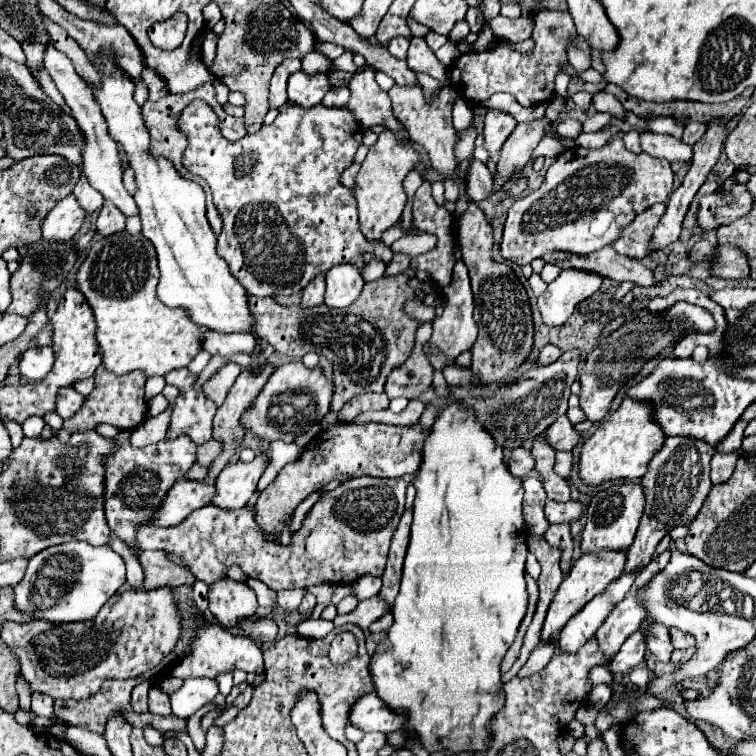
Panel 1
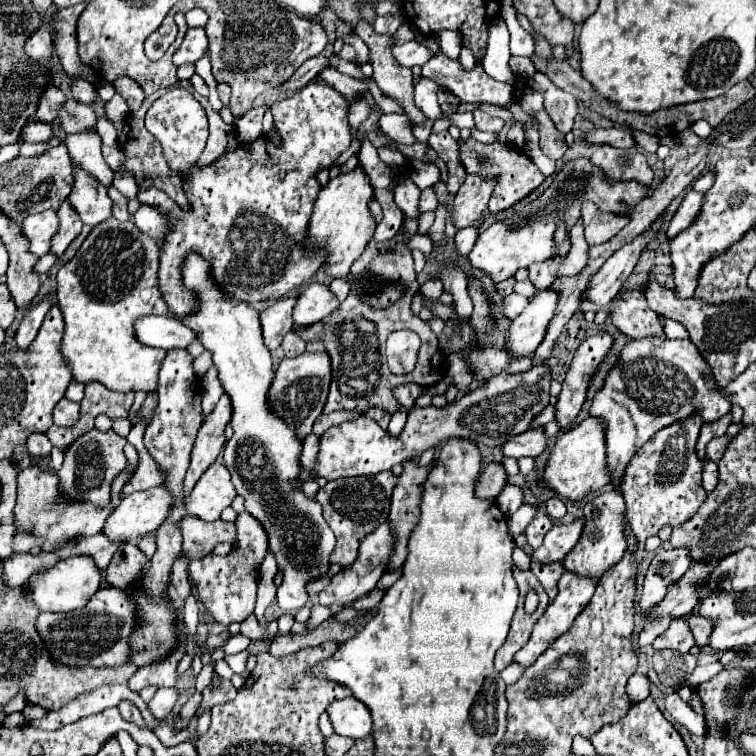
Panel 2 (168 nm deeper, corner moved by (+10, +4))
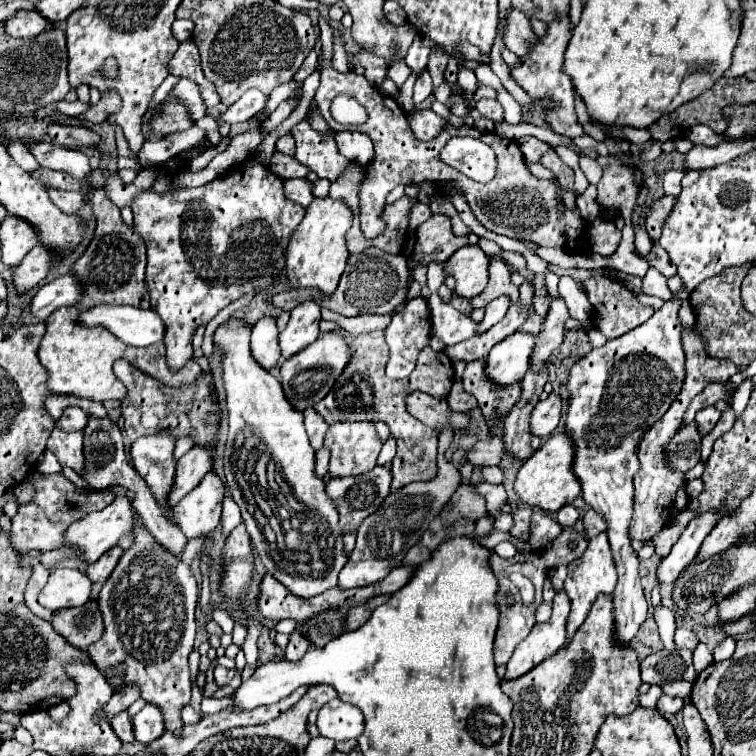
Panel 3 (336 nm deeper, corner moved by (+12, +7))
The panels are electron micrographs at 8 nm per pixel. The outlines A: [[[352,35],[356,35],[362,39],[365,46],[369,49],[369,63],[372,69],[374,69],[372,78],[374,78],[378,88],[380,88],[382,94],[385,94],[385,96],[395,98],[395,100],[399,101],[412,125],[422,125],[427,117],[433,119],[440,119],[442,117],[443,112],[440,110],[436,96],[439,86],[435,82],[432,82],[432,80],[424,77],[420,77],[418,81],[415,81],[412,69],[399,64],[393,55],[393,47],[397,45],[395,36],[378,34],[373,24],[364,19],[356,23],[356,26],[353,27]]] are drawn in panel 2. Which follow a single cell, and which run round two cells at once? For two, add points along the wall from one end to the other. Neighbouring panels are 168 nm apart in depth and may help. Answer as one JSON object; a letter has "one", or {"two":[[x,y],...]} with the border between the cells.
{"A":{"two":[[415,81],[413,85],[413,103],[426,117]]}}

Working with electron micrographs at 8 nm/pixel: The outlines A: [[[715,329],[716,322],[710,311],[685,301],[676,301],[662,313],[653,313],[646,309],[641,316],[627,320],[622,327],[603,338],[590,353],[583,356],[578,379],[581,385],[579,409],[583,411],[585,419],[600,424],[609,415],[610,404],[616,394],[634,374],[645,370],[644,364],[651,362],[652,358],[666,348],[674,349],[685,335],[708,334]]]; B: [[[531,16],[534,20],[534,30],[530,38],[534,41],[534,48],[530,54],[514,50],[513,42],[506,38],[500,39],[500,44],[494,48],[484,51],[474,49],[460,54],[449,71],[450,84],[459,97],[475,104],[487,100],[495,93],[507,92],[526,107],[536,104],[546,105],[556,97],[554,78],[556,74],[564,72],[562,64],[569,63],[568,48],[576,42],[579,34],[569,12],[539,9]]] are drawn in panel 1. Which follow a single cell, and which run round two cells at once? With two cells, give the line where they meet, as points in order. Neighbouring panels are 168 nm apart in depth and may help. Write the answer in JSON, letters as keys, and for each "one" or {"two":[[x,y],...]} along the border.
{"A":"one","B":"one"}

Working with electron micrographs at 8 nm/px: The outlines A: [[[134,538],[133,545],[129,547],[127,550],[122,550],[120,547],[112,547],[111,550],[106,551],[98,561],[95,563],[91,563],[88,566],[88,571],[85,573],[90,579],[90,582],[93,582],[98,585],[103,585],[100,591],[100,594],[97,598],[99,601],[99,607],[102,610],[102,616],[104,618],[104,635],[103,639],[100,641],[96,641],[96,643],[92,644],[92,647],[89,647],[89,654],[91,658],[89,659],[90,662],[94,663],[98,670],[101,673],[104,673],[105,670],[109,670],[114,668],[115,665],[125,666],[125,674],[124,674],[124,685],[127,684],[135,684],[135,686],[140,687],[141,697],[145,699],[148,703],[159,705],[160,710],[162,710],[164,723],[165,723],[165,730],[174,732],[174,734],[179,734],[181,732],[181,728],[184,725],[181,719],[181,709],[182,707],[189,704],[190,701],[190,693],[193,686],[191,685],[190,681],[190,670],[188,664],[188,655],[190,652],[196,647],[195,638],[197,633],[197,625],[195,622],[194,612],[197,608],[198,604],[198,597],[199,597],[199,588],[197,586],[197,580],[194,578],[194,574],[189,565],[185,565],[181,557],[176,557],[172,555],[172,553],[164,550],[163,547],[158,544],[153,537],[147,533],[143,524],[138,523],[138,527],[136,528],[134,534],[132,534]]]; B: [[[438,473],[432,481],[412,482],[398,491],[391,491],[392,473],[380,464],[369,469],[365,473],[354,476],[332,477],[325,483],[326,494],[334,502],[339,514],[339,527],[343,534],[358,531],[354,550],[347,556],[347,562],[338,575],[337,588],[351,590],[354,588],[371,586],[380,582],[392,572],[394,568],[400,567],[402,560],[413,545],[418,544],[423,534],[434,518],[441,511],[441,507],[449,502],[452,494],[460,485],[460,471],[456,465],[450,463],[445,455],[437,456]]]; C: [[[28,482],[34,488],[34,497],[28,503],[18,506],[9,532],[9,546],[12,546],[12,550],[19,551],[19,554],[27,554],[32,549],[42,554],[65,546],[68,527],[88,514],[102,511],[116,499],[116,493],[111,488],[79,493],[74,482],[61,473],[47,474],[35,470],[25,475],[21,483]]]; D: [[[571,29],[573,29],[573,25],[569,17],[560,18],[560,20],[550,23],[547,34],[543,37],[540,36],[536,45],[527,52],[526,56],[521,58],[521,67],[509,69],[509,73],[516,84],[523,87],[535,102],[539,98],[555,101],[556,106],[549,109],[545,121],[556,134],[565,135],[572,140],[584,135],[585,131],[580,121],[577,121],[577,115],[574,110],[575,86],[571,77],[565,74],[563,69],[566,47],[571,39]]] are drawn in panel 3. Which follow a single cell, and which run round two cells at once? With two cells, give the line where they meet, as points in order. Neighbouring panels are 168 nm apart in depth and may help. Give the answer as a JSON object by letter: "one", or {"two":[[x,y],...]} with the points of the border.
{"A":{"two":[[124,550],[119,557],[119,561],[101,584]]},"B":{"two":[[391,491],[357,527],[357,530]]},"C":"one","D":"one"}

